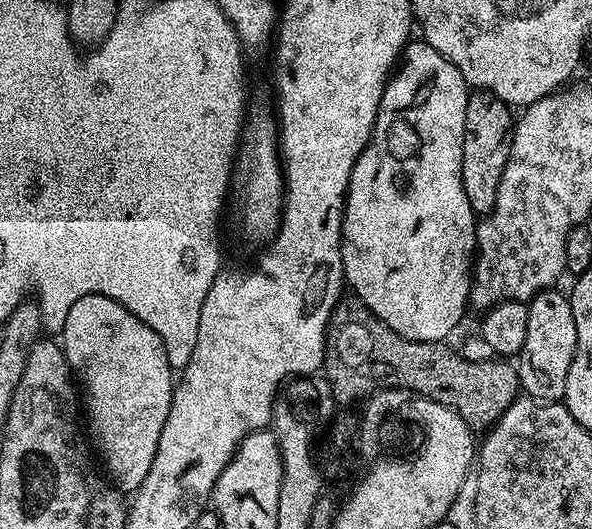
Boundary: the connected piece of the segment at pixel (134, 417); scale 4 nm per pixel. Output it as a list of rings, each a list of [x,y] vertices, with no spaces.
[[[91,295],[78,297],[78,301],[70,305],[62,332],[62,346],[82,392],[82,411],[86,416],[91,446],[98,459],[100,454],[99,462],[102,467],[104,462],[107,478],[121,492],[135,493],[142,481],[146,481],[146,473],[150,473],[150,464],[154,462],[154,453],[158,449],[158,437],[162,437],[162,425],[166,425],[166,413],[170,413],[174,372],[166,357],[162,337],[158,337],[150,325],[138,321],[138,317],[118,301],[110,301],[105,295]]]

